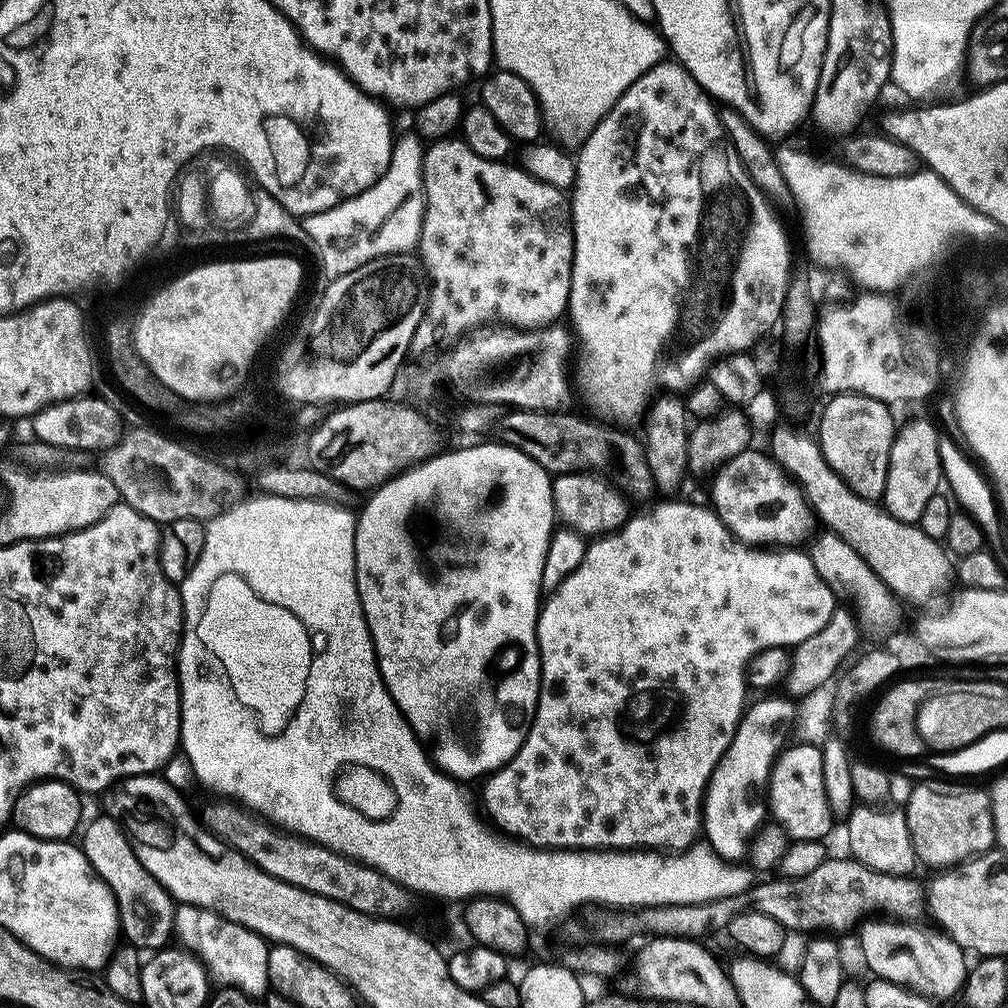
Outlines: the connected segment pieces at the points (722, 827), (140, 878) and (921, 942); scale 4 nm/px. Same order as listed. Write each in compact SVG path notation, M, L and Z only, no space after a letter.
M772 696L757 704L749 703L726 754L722 754L718 766L708 779L708 790L704 793L702 832L707 843L725 861L736 860L743 852L745 855L744 840L751 841L765 823L764 812L766 816L766 797L770 792L772 770L786 748L784 739L788 736L788 727L791 724L793 727L798 716L797 705L792 705L793 701L788 700Z
M100 816L97 820L90 821L88 829L86 824L82 847L90 866L108 883L108 889L116 897L123 939L125 936L128 939L125 941L131 947L147 950L152 940L163 938L164 927L167 924L169 927L174 916L174 901L167 890L142 866L129 837L120 833L121 821L109 816Z
M896 918L865 919L860 928L860 952L873 977L900 984L933 1002L948 1000L959 993L968 979L969 961L963 948L942 934L931 936L912 924Z

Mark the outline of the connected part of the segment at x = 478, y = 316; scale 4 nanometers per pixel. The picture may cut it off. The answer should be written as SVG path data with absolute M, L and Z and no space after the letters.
M445 138L429 143L422 152L420 175L424 189L424 221L420 231L418 255L424 262L424 269L428 271L430 281L430 295L428 310L424 314L423 322L416 331L419 343L432 344L443 336L459 337L477 326L483 325L492 315L496 315L505 325L517 326L519 329L537 329L544 325L553 324L561 319L570 298L570 282L572 281L572 263L574 262L574 234L572 233L572 209L565 193L561 189L543 184L529 176L523 167L511 168L511 163L499 160L487 160L474 154L471 146L460 138Z

